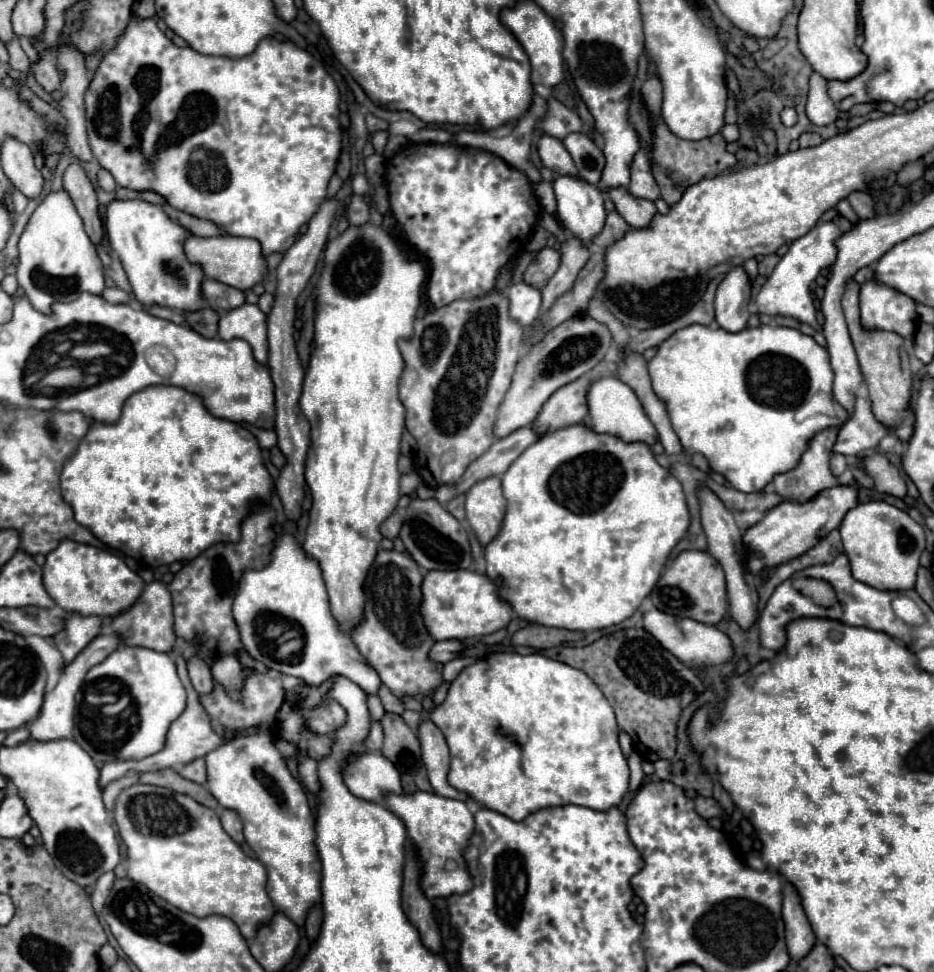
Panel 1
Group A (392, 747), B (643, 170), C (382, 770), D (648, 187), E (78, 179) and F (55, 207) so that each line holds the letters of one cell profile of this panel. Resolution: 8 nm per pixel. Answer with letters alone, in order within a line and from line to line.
A
B D
C
E
F

